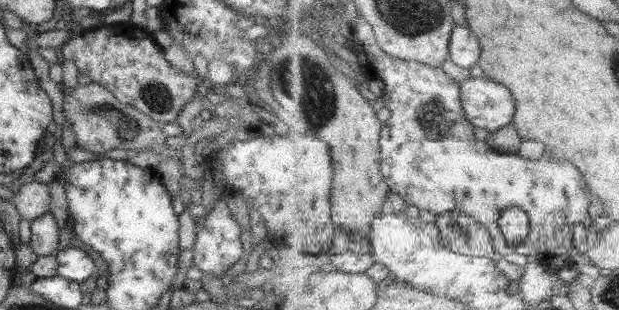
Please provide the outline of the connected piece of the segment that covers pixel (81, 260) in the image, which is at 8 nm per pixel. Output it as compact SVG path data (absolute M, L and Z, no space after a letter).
M68 245L56 253L57 276L63 277L74 283L85 281L95 270L93 261L80 248Z

